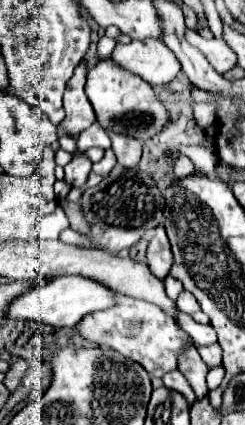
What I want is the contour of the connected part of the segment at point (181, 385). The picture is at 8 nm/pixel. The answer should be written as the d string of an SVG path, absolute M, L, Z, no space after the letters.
M170 371L170 373L166 373L166 375L162 377L162 381L164 381L164 385L166 385L168 389L178 391L180 395L184 395L184 399L188 401L188 405L194 405L194 401L196 401L194 391L192 391L192 387L188 385L186 377L184 377L180 371Z

